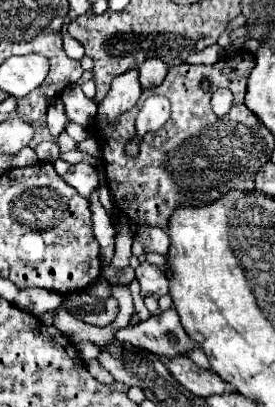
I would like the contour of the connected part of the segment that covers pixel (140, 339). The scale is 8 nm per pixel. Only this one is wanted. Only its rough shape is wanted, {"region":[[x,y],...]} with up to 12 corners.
{"region":[[174,307],[114,331],[162,361],[198,347]]}

